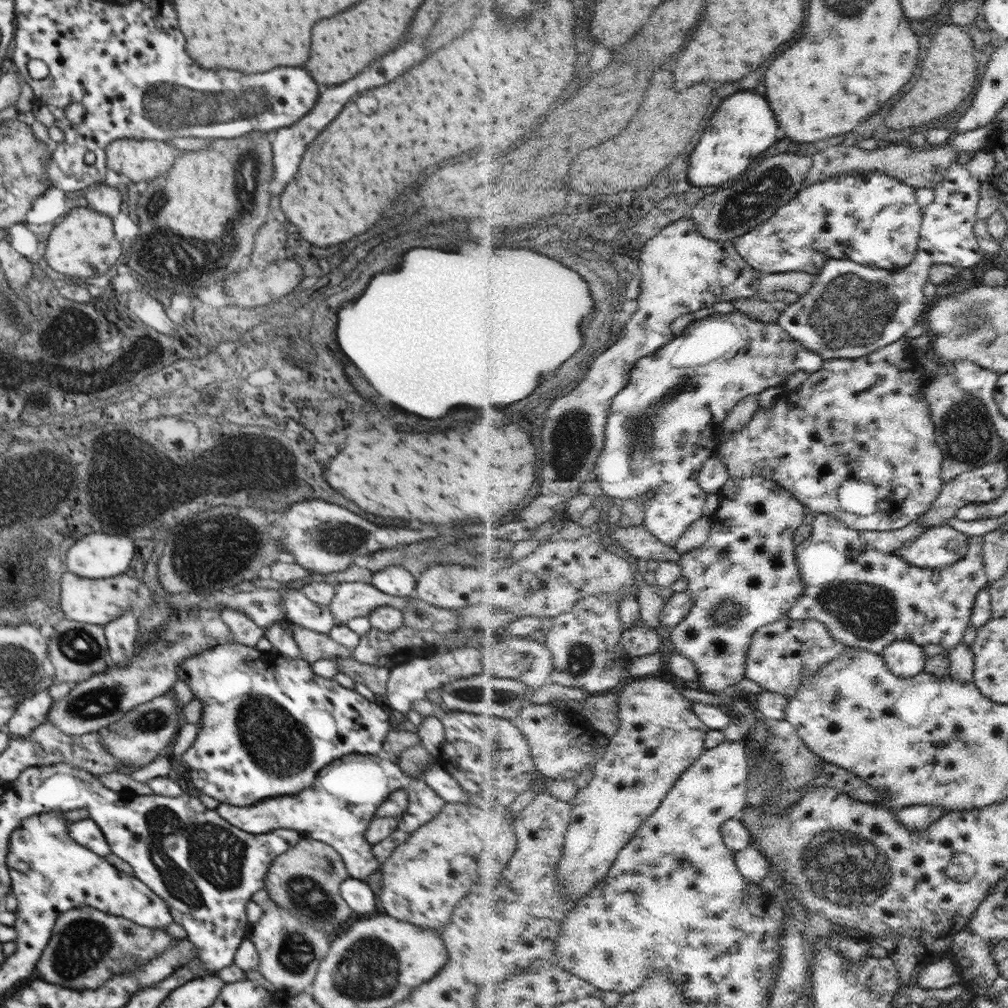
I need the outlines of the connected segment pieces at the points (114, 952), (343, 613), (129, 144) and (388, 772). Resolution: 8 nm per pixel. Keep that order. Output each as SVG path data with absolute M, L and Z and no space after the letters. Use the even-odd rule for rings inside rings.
M81 907L62 913L53 926L50 942L46 945L36 969L40 980L76 990L98 989L114 975L130 973L142 967L146 961L162 955L168 947L174 947L178 939L170 936L165 929L148 928L134 924L122 916L112 916L91 907Z
M360 581L338 583L328 609L339 625L345 625L352 618L368 616L374 608L380 606L392 606L402 611L414 598L415 594L405 597L387 595L370 583Z
M119 139L110 142L104 153L107 169L136 183L168 173L180 151L166 141Z
M383 754L348 755L334 760L319 771L314 784L296 794L296 798L302 800L282 800L284 796L280 796L260 800L254 806L238 807L220 803L215 810L226 822L250 834L266 834L278 828L286 828L308 839L329 844L342 857L348 876L367 882L374 894L378 895L382 891L382 863L399 844L410 838L413 831L434 819L447 803L418 774L406 774L399 765L398 760ZM398 789L404 789L408 795L406 810L399 817L396 830L372 846L366 841L366 828L378 807Z

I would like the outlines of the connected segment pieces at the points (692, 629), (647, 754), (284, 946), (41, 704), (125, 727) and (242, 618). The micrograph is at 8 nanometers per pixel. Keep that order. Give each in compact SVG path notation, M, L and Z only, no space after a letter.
M768 476L731 479L722 490L722 504L714 515L712 534L702 548L682 556L683 576L694 595L690 616L672 630L672 641L678 652L688 656L702 674L700 684L709 692L728 692L746 678L749 651L753 638L768 624L790 614L798 597L806 590L805 577L798 562L797 532L804 526L806 507L795 494Z
M659 676L648 677L635 678L634 682L619 689L622 694L622 728L616 736L610 738L607 754L599 760L594 780L588 788L580 789L573 801L574 814L566 836L566 852L561 864L562 887L569 894L571 903L580 903L598 884L606 880L622 850L630 844L646 820L660 809L682 775L709 749L707 738L711 728L698 716L695 703L685 696L679 686L660 680Z
M272 904L263 912L260 920L252 925L250 940L259 954L260 974L276 989L286 990L290 995L310 989L318 965L331 945L330 938L324 936L324 932L318 927L300 921L276 904Z
M48 690L33 691L30 698L25 698L18 704L14 715L10 717L9 724L5 726L5 730L14 733L16 737L28 737L34 727L46 722L52 704L53 700Z
M172 692L158 696L122 714L120 720L102 729L100 742L106 746L106 750L120 765L125 769L127 767L127 771L144 768L176 738L180 727L184 724L182 707Z
M222 609L220 617L224 624L229 627L237 644L256 648L257 643L265 635L264 628L255 624L246 613L238 611L238 609Z

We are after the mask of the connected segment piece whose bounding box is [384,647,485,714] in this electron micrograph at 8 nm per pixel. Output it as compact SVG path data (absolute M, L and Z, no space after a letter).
M476 647L457 648L453 652L439 652L414 658L390 670L385 701L395 711L407 714L414 702L426 698L427 692L441 690L454 680L471 678L470 676L478 674L485 674L485 669L484 665L481 665L481 650Z

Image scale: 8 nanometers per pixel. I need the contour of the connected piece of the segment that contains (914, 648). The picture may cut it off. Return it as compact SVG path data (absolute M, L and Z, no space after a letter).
M902 640L886 648L883 653L885 662L898 676L913 678L926 670L926 652L910 640Z

